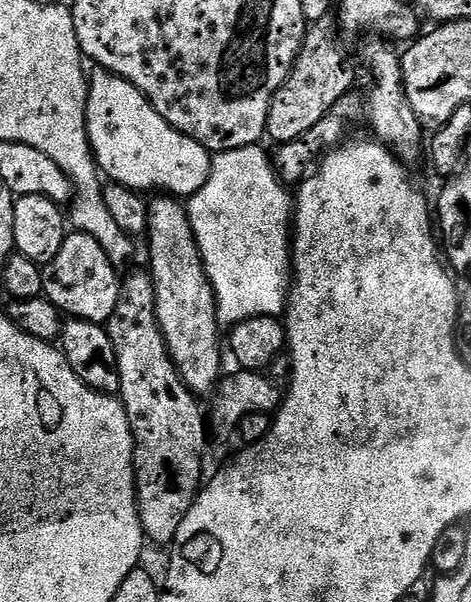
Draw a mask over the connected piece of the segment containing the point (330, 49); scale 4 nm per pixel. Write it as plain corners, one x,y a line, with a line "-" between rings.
334,17
322,18
306,27
297,60
269,104
266,137
272,138
275,144
297,141
305,136
334,108
337,100
356,89
355,66
342,40
341,27

